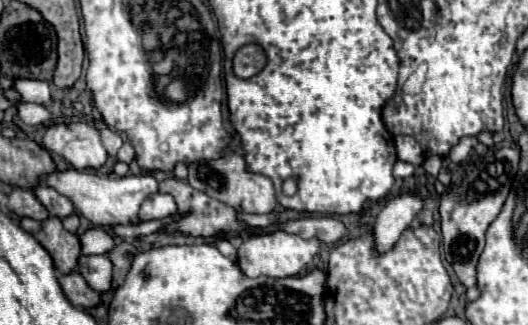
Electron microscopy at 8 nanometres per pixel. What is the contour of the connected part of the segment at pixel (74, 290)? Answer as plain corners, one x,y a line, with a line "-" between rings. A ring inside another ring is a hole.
71,272
67,276
59,276
59,284
73,306
79,308
93,308
99,304
99,294
85,284
85,278
79,272

